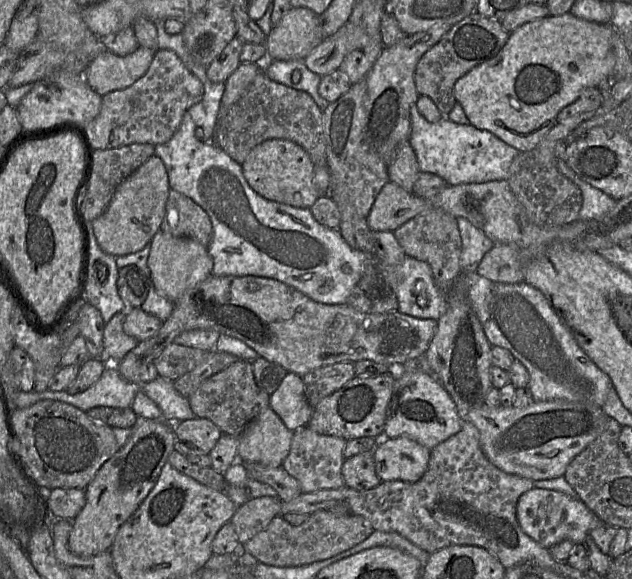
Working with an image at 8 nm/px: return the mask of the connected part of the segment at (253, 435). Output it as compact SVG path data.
M268 406L238 436L238 460L279 467L289 452L292 436Z

